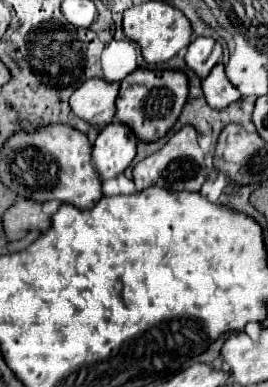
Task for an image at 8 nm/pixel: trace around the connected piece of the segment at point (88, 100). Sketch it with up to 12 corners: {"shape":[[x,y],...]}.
{"shape":[[89,78],[69,104],[79,118],[105,126],[115,118],[119,82]]}

